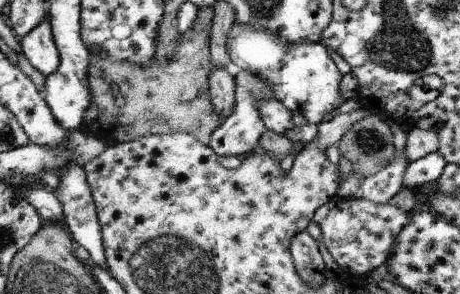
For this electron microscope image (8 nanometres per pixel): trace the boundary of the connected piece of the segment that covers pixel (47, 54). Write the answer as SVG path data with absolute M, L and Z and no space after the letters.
M48 19L29 32L20 45L23 55L39 73L45 77L55 73L60 64L60 55Z

